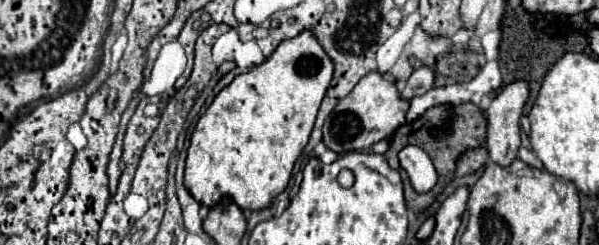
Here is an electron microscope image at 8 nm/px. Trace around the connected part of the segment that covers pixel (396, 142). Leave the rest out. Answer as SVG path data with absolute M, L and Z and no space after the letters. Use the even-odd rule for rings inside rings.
M462 103L462 105L438 105L428 109L420 119L412 121L412 123L404 123L402 127L396 129L396 135L390 139L390 149L384 153L384 157L388 159L392 169L402 169L400 161L398 161L398 153L406 147L406 145L416 145L420 149L424 149L430 159L434 161L434 167L438 171L438 183L432 191L418 195L412 187L410 187L410 179L406 173L402 173L404 177L404 197L406 197L406 207L412 209L414 213L420 213L424 209L428 209L434 199L440 195L440 191L452 181L454 175L454 157L458 157L462 151L466 149L474 149L480 147L486 139L486 129L488 129L488 119L484 115L484 111L474 105L474 103ZM434 131L442 131L442 133L434 133Z

